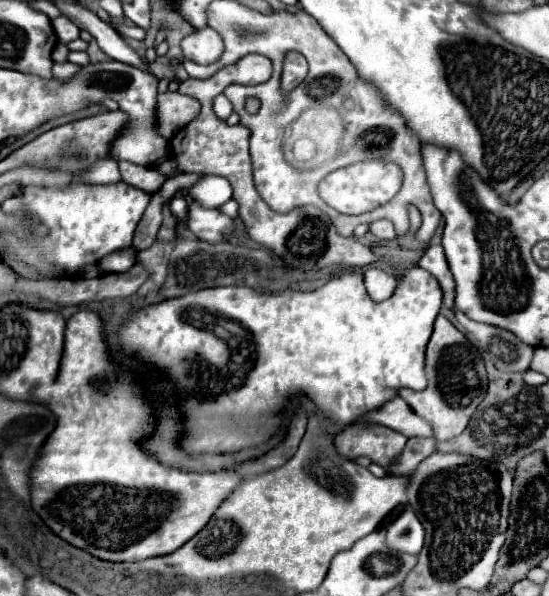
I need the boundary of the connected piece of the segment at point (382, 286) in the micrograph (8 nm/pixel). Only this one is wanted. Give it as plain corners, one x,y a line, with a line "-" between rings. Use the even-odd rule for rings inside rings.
368,267
364,271
364,283
366,283
368,295
374,301
388,299
394,293
394,289
396,289
396,277
394,275
388,275
386,271
376,269
376,267

